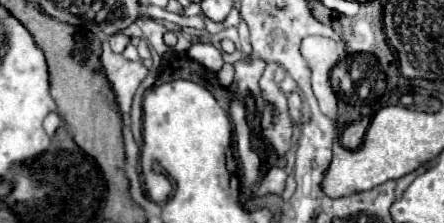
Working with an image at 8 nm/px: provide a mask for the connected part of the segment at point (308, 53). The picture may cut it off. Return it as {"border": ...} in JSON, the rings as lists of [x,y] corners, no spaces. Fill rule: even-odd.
{"border":[[[307,37],[301,43],[301,53],[313,71],[311,81],[315,97],[335,97],[329,83],[329,73],[339,61],[337,41],[329,37]]]}

